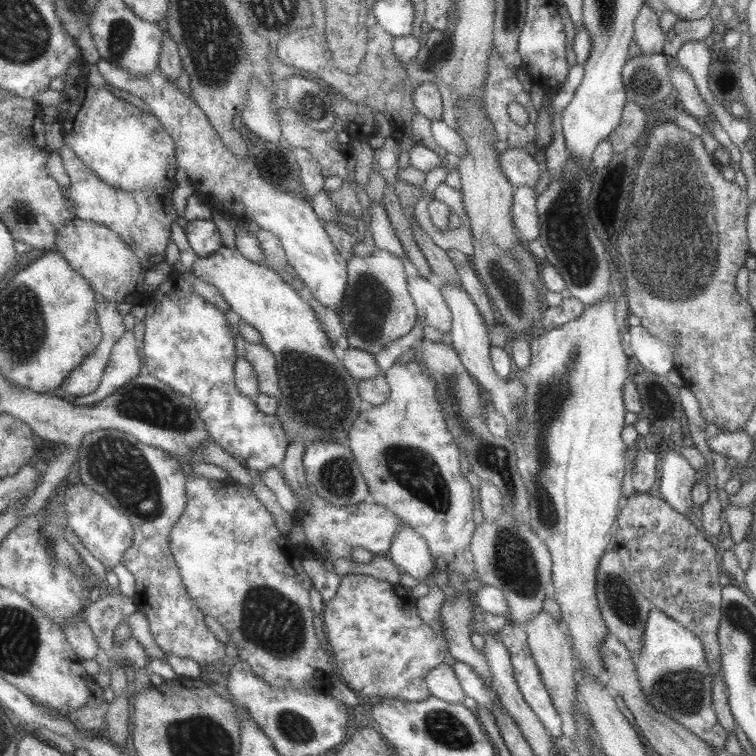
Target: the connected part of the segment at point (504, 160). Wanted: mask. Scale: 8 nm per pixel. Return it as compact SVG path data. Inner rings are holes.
M502 148L501 166L513 184L534 188L539 175L539 156L522 148Z

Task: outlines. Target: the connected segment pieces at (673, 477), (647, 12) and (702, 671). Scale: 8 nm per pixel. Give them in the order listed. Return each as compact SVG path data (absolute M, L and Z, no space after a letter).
M673 448L663 450L660 465L659 490L661 498L671 508L685 516L689 511L697 510L690 499L691 488L695 485L696 470Z
M642 4L633 21L633 39L643 54L657 54L663 50L664 34L659 29L659 16Z
M652 606L645 623L643 647L634 664L641 693L648 701L646 704L655 712L663 712L707 745L724 748L727 733L712 710L712 674L703 644L693 632Z

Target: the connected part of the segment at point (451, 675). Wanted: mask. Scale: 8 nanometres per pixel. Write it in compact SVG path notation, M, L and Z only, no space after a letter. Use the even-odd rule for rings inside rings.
M451 660L435 668L428 675L427 680L432 696L437 699L445 700L451 704L461 704L465 700L466 693L455 673Z

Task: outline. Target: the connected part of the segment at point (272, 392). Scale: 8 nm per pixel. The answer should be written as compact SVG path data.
M237 336L237 354L255 366L261 392L277 398L284 395L284 389L279 386L276 354L267 345L251 343L245 337Z

